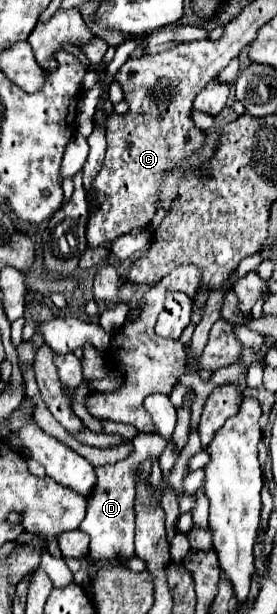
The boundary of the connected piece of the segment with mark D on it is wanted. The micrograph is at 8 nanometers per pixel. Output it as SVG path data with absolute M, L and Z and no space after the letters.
M138 433L138 437L132 441L134 451L114 463L114 465L102 465L96 467L98 483L94 487L92 497L88 499L86 519L80 523L80 529L90 535L90 557L94 561L98 559L130 559L134 557L134 497L136 497L136 483L134 483L134 467L138 467L144 459L156 459L168 445L166 439L160 435L146 435Z

